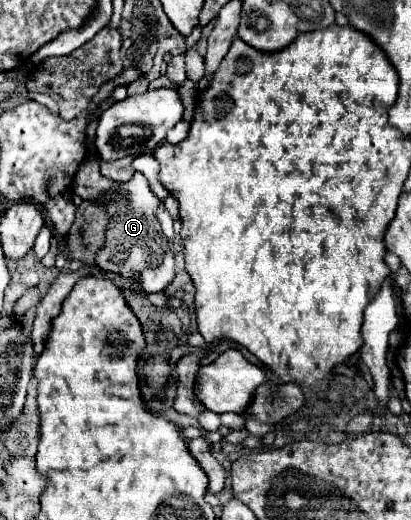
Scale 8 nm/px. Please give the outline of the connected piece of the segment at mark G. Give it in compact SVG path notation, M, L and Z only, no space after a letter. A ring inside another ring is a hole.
M88 159L80 165L76 177L74 177L74 191L82 197L82 199L100 199L106 205L108 215L112 217L110 229L106 233L106 247L102 251L98 251L96 255L96 265L100 265L104 271L112 271L118 273L126 279L138 279L138 287L150 295L150 293L160 293L164 291L176 271L176 263L174 263L174 253L170 249L168 239L164 237L160 223L154 215L156 207L160 205L160 199L150 191L148 181L142 173L136 173L128 183L124 183L124 189L128 191L128 197L116 197L112 193L114 183L110 179L106 179L104 175L100 175L100 167L98 167L98 159Z

